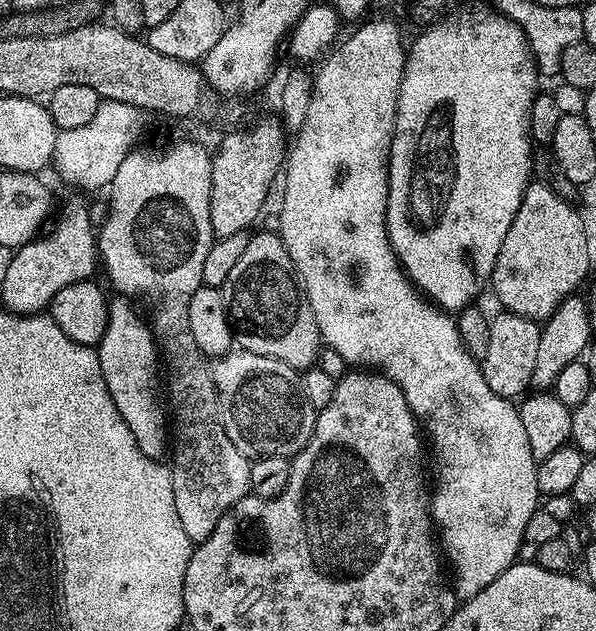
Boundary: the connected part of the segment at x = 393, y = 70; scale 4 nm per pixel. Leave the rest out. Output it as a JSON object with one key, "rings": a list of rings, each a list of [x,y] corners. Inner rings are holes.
{"rings":[[[365,19],[363,22],[357,23],[355,27],[353,27],[357,28],[354,29],[348,37],[345,35],[343,39],[341,39],[339,43],[337,43],[335,47],[333,47],[331,51],[329,51],[327,55],[323,57],[322,63],[319,65],[321,68],[317,70],[316,76],[314,75],[314,79],[311,81],[312,95],[309,98],[309,110],[306,113],[306,122],[305,125],[302,126],[301,132],[298,133],[291,141],[291,151],[289,151],[286,156],[286,171],[282,176],[282,184],[284,180],[284,196],[282,196],[282,199],[280,200],[281,220],[278,223],[278,234],[282,238],[282,242],[286,246],[286,250],[290,254],[290,258],[294,262],[294,266],[296,267],[296,275],[300,277],[300,283],[304,289],[304,294],[308,297],[308,301],[310,302],[310,310],[314,310],[314,318],[316,319],[316,325],[320,331],[321,341],[323,341],[327,347],[333,348],[334,350],[338,351],[339,354],[342,354],[342,358],[345,359],[345,362],[348,366],[359,366],[364,370],[375,370],[385,376],[389,376],[392,381],[394,381],[396,384],[399,384],[400,389],[402,390],[402,394],[406,394],[408,405],[410,406],[412,413],[416,415],[417,421],[419,421],[419,423],[422,425],[423,431],[426,433],[430,444],[430,439],[432,439],[432,444],[434,447],[436,447],[436,460],[438,463],[440,463],[440,485],[438,485],[437,488],[435,485],[434,491],[432,492],[432,518],[435,527],[438,529],[438,536],[442,541],[443,547],[445,549],[447,549],[446,547],[449,548],[449,552],[446,552],[446,560],[450,565],[450,568],[450,563],[452,563],[452,568],[454,571],[456,571],[457,580],[454,580],[454,587],[457,597],[467,598],[469,596],[473,596],[474,594],[478,594],[482,590],[486,590],[486,586],[490,586],[490,582],[494,582],[494,578],[498,578],[505,570],[507,570],[507,568],[511,568],[513,564],[517,563],[519,546],[525,540],[524,535],[526,534],[526,524],[530,522],[530,518],[533,516],[533,514],[538,511],[538,505],[542,500],[542,493],[540,491],[540,487],[538,486],[538,478],[536,477],[536,465],[538,462],[530,454],[530,441],[526,439],[526,429],[522,427],[522,418],[520,417],[519,407],[517,407],[517,405],[513,403],[509,397],[494,394],[494,390],[490,390],[490,386],[486,386],[486,378],[484,377],[483,367],[481,366],[481,363],[473,359],[472,355],[470,355],[470,353],[466,350],[466,346],[460,337],[460,329],[458,327],[457,321],[452,319],[447,313],[441,312],[433,305],[430,305],[416,291],[415,285],[412,284],[412,282],[408,280],[406,276],[404,276],[403,269],[400,268],[399,264],[395,260],[392,244],[390,241],[388,241],[388,231],[386,230],[386,202],[388,201],[388,159],[390,158],[390,146],[392,145],[392,135],[394,134],[394,126],[396,125],[396,107],[398,106],[398,94],[400,93],[400,87],[402,86],[402,78],[404,77],[406,42],[404,46],[404,40],[402,37],[400,37],[400,28],[395,24],[394,21],[367,20],[368,19]]]}

